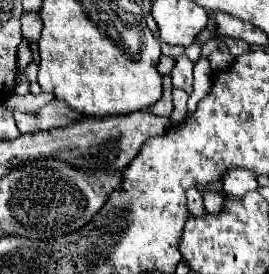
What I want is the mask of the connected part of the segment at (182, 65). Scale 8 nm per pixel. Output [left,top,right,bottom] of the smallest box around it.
[172,56,194,94]

